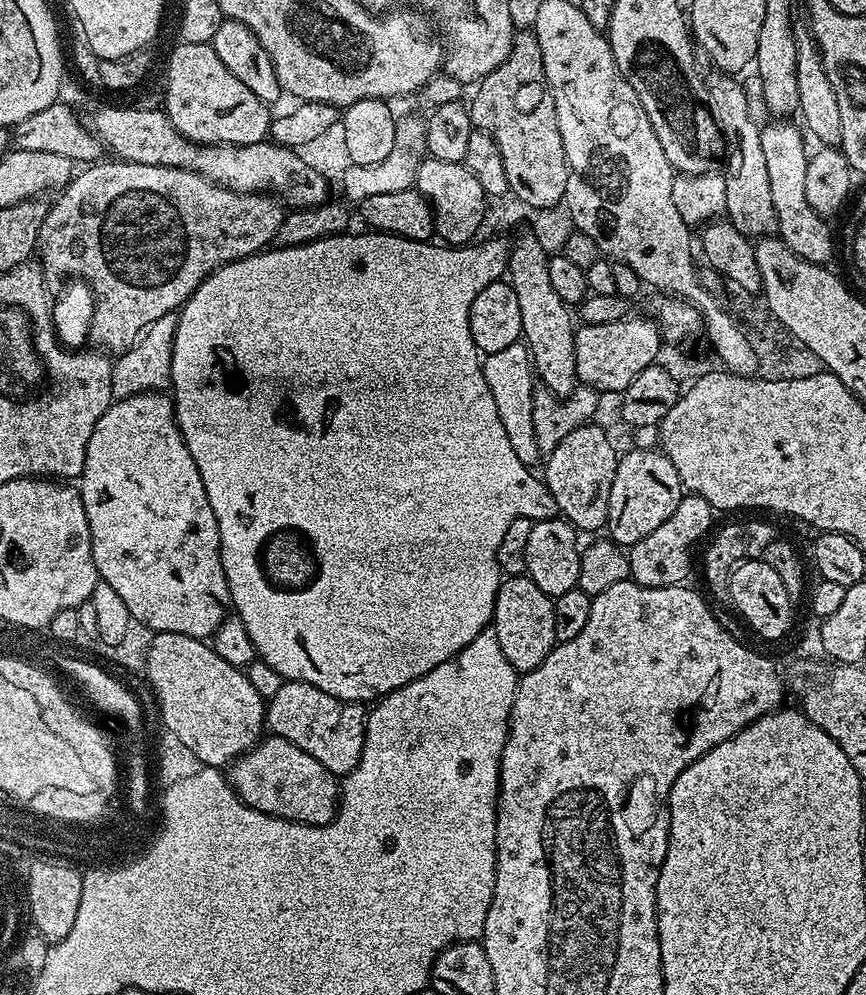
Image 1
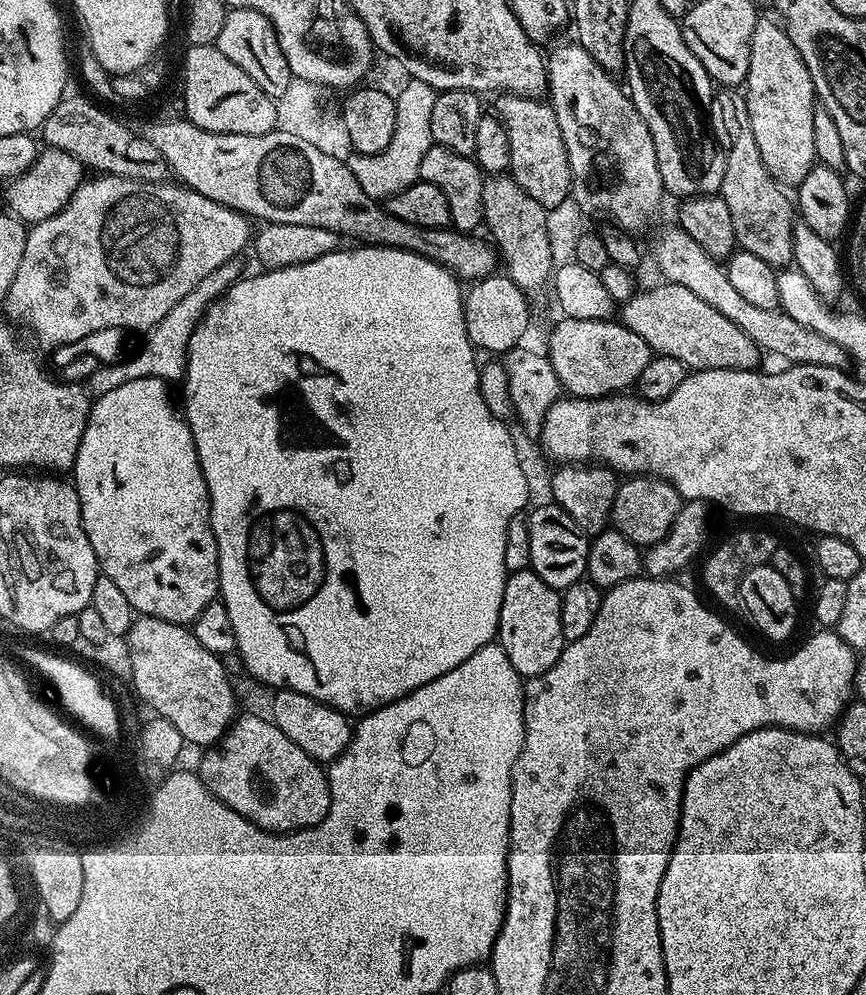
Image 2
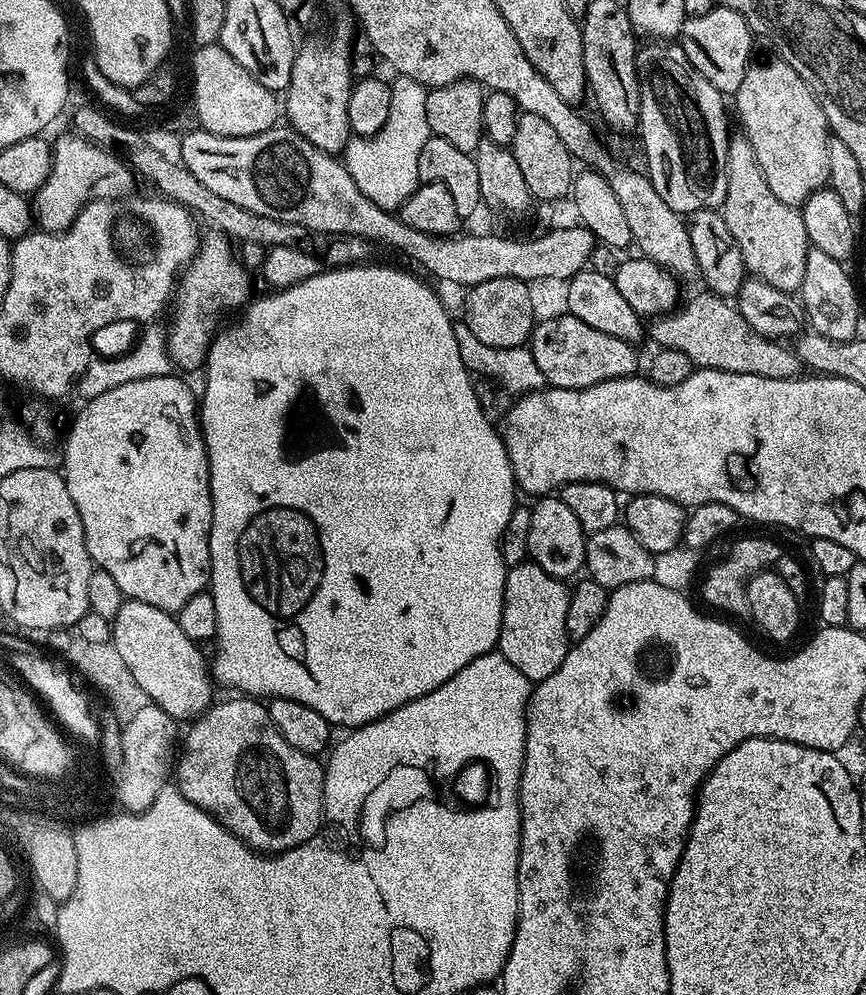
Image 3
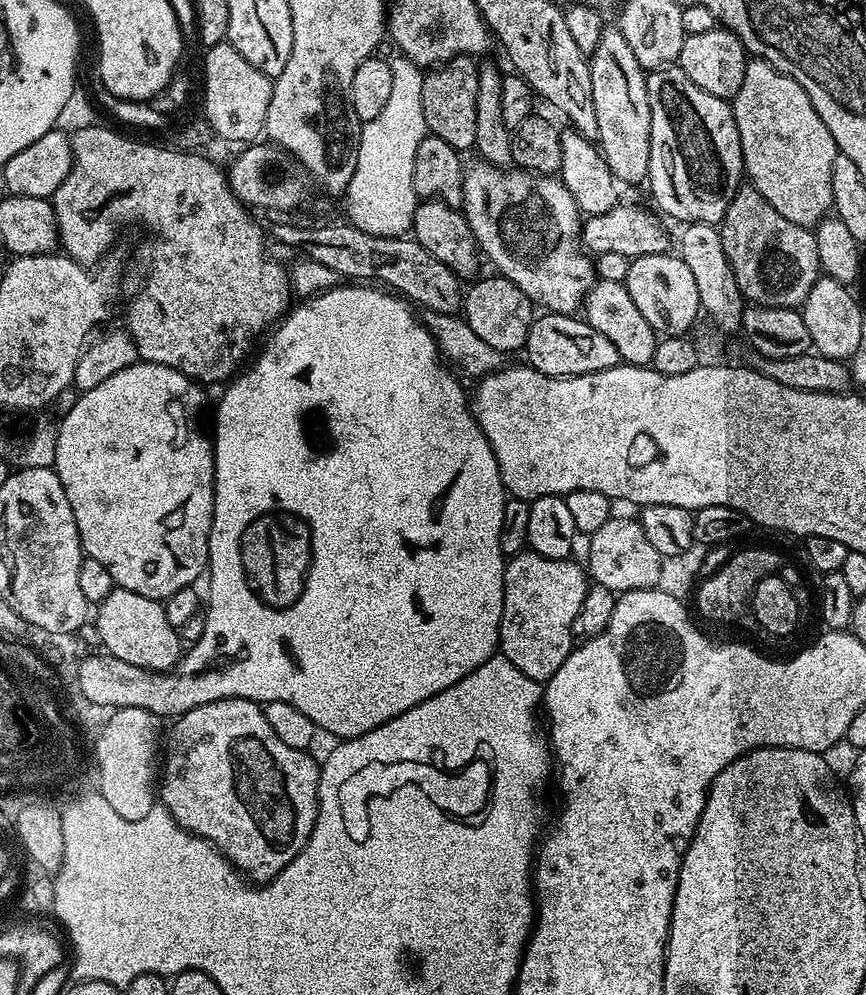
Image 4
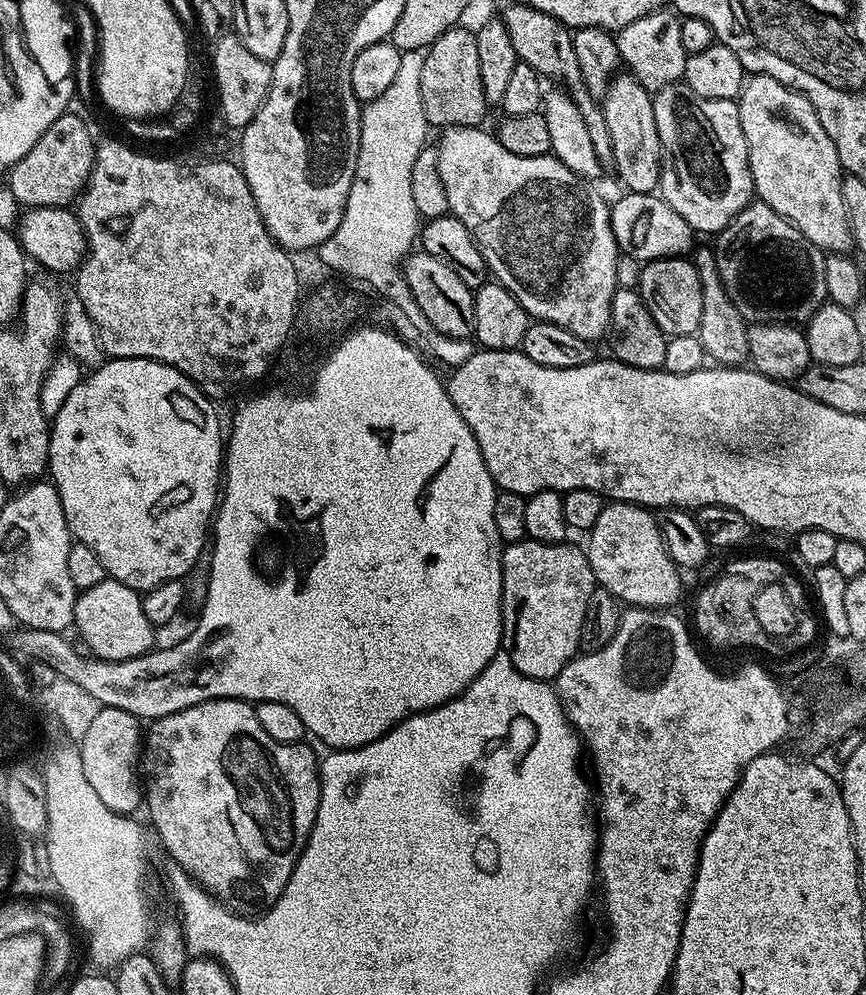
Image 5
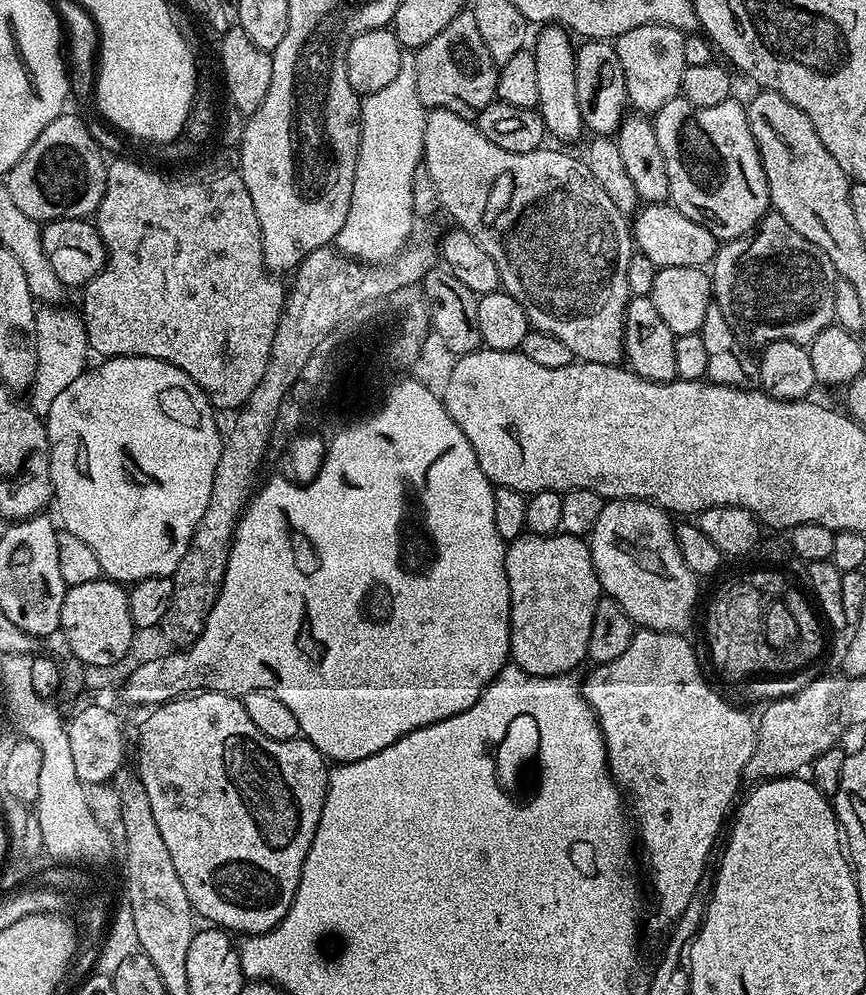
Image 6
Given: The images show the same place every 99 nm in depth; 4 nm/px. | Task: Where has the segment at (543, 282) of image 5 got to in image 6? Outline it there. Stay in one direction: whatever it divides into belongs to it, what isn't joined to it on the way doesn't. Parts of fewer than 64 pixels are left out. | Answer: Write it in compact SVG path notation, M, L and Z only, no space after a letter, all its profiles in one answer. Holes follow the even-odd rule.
M445 108L431 109L424 118L424 155L422 162L426 170L430 170L430 179L434 182L434 190L438 190L440 207L446 213L449 212L457 220L459 231L470 234L490 258L494 258L494 266L498 266L500 283L503 291L519 302L522 310L526 310L529 325L537 332L554 334L558 342L566 342L570 346L573 357L577 361L589 364L614 364L619 365L624 355L624 315L630 299L627 288L627 267L634 253L634 241L630 231L629 221L619 212L609 195L594 182L594 174L584 165L583 159L567 156L564 152L555 152L549 146L541 146L532 152L518 154L510 150L502 150L502 146L494 146L486 134L476 129L475 123L469 117L459 116L457 112L451 112Z

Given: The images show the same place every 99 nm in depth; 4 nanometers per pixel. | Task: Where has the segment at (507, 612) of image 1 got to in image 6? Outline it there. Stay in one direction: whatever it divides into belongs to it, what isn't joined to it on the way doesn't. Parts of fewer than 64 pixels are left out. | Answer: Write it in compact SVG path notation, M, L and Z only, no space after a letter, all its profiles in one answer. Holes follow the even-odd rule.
M525 534L505 547L504 557L506 578L510 582L511 663L531 676L563 676L571 673L571 668L585 663L590 646L590 626L594 622L594 606L602 595L591 547L578 536Z

